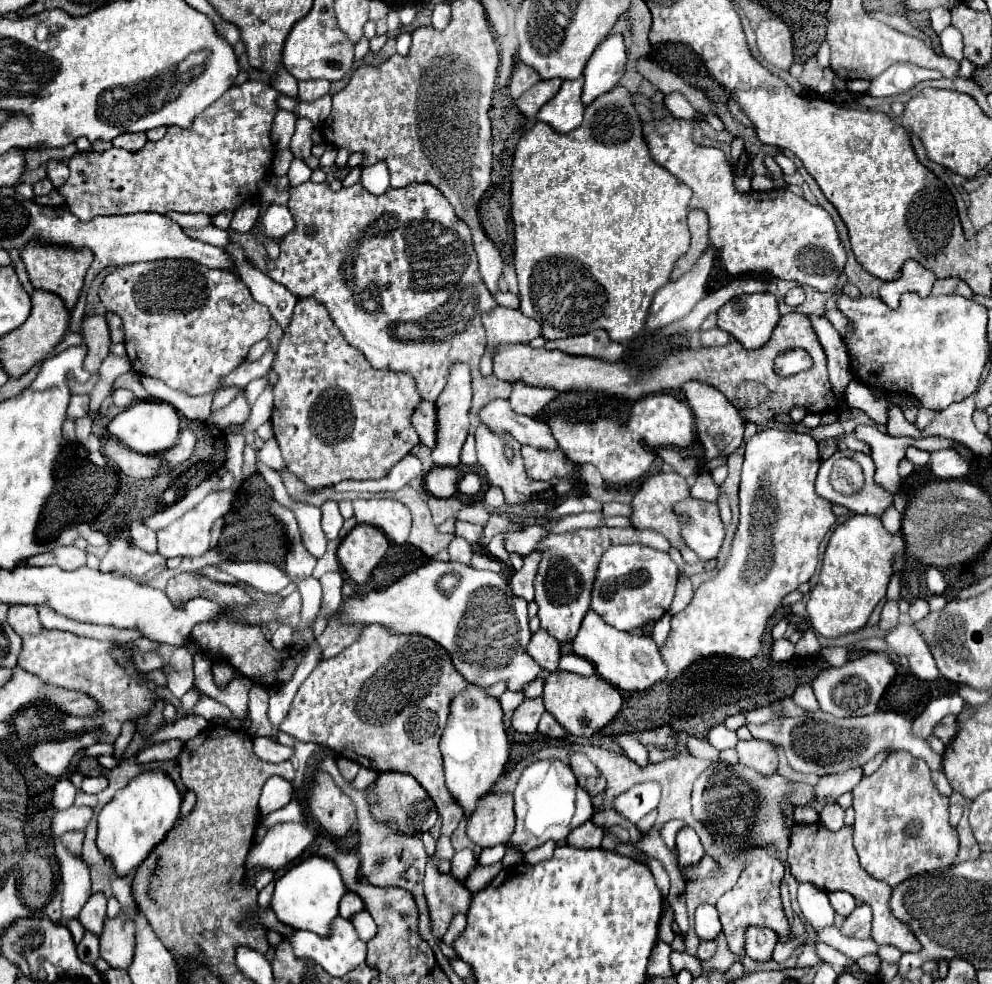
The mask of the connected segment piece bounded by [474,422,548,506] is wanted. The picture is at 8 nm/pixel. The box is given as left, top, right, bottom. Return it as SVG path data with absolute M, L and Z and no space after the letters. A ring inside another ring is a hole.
M480 422L480 426L474 432L476 436L476 452L478 452L478 466L484 470L486 478L490 484L500 486L504 490L506 496L506 504L508 506L522 506L528 502L528 498L536 492L544 492L548 490L548 482L534 482L522 464L522 456L520 456L520 442L516 442L510 434L496 434L494 430L490 430L484 422Z

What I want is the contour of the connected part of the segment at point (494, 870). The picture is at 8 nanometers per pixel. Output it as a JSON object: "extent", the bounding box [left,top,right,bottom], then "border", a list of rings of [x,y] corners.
{"extent":[466,862,502,892],"border":[[[502,862],[498,864],[492,864],[492,866],[480,866],[478,870],[474,870],[474,874],[468,878],[466,882],[466,888],[470,892],[480,892],[482,888],[488,886],[488,882],[502,870]]]}

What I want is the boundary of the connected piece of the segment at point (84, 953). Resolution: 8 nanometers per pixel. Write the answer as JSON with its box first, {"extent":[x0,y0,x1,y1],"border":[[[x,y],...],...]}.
{"extent":[76,932,100,964],"border":[[[84,932],[82,940],[76,944],[76,952],[78,952],[78,958],[86,964],[96,964],[96,960],[100,958],[98,956],[98,936],[96,934],[90,934],[90,932]]]}

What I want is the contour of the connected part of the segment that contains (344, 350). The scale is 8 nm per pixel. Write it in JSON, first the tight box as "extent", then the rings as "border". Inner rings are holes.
{"extent":[272,298,422,488],"border":[[[314,298],[298,300],[298,304],[294,308],[292,322],[290,322],[290,330],[284,332],[284,338],[282,338],[278,352],[276,352],[276,358],[274,358],[274,372],[278,374],[278,384],[274,386],[274,410],[272,410],[274,436],[280,444],[286,470],[292,472],[304,484],[308,484],[310,488],[334,486],[342,480],[380,480],[392,470],[394,464],[398,464],[418,444],[418,434],[414,434],[414,428],[410,426],[410,410],[414,410],[414,406],[422,400],[416,392],[414,378],[410,378],[410,374],[394,374],[392,370],[390,372],[388,370],[374,370],[366,362],[366,358],[362,358],[362,354],[358,354],[358,350],[354,350],[348,342],[344,342],[342,334],[334,328],[330,316],[326,314],[326,308],[318,302],[314,302]]]}

